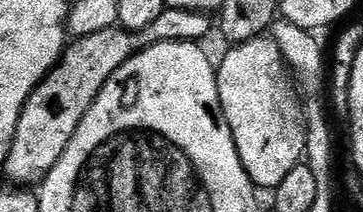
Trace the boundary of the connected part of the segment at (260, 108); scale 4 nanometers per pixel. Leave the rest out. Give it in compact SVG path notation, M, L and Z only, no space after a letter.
M270 36L253 38L247 42L239 42L219 61L216 66L218 76L218 91L224 116L228 120L228 128L234 137L236 152L248 172L255 187L273 191L274 187L292 172L303 161L308 150L308 131L306 128L307 111L302 111L303 99L299 87L286 65L286 55L283 47Z

